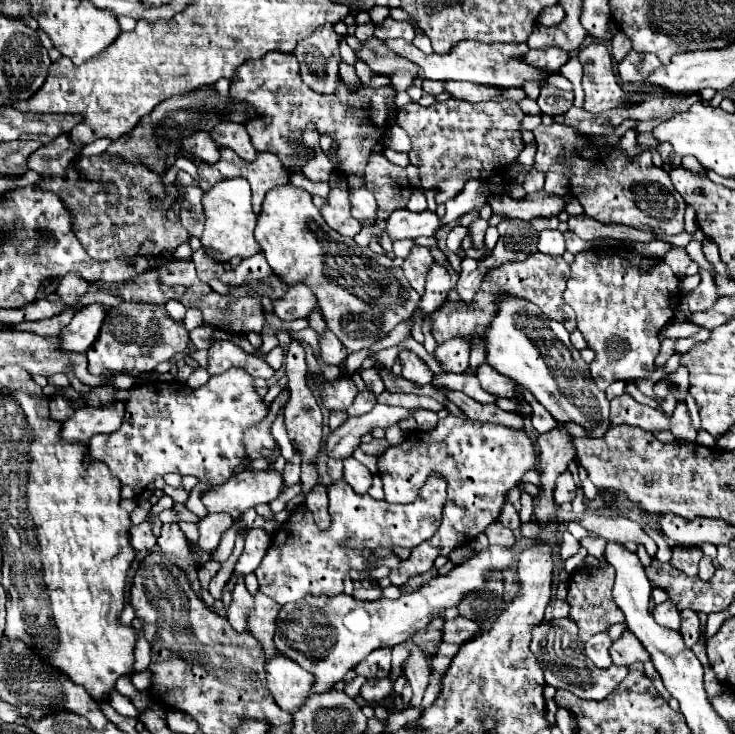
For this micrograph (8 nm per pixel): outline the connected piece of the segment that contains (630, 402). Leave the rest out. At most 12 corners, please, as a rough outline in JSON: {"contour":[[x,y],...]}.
{"contour":[[629,394],[611,400],[613,426],[647,432],[669,428],[669,416],[635,402]]}

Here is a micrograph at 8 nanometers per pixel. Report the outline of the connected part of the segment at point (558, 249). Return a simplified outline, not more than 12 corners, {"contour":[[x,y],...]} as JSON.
{"contour":[[559,230],[539,232],[537,248],[561,256],[565,240]]}

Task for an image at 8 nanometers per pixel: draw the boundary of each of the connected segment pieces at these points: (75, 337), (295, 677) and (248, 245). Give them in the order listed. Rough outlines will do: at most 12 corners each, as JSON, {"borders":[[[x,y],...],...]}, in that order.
{"borders":[[[109,306],[77,310],[61,332],[69,352],[87,352],[97,340]],[[275,656],[265,664],[279,708],[295,712],[309,698],[313,676]],[[229,178],[203,194],[201,246],[217,262],[257,254],[251,188]]]}

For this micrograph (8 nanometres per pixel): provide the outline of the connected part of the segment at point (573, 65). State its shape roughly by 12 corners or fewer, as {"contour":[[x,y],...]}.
{"contour":[[572,57],[560,68],[560,74],[573,85],[573,105],[582,108],[583,66]]}

